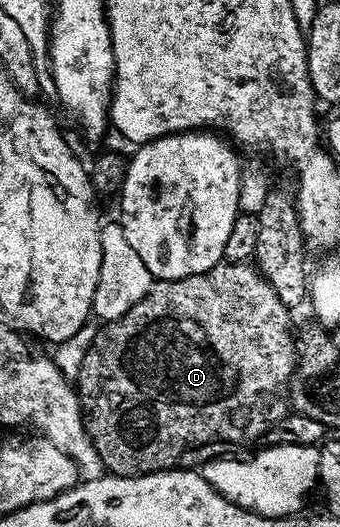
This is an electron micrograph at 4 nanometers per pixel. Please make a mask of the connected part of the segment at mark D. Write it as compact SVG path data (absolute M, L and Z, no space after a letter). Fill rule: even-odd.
M221 261L207 272L187 278L168 280L163 278L155 281L146 297L140 299L124 316L99 325L98 335L88 348L84 362L80 365L76 379L78 399L82 405L82 417L86 419L86 431L100 456L103 467L109 473L121 478L135 478L141 474L151 474L161 470L169 470L178 466L180 456L189 446L199 446L209 442L254 442L268 433L275 424L288 413L288 387L290 377L298 365L298 342L296 334L290 331L291 307L285 306L276 296L276 288L266 275L250 262Z

